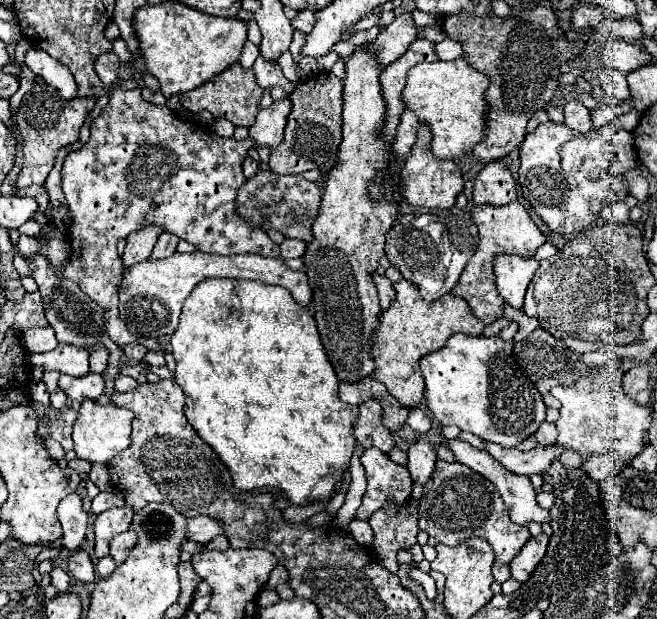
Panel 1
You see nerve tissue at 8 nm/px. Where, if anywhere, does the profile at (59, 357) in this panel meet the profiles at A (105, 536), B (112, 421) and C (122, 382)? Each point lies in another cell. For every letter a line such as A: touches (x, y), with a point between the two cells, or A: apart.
A: apart
B: apart
C: apart

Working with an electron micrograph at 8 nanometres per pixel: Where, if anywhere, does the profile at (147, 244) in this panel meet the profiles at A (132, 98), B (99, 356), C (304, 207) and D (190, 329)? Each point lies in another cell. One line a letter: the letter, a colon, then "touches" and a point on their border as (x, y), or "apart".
A: touches (145, 227)
B: apart
C: apart
D: apart

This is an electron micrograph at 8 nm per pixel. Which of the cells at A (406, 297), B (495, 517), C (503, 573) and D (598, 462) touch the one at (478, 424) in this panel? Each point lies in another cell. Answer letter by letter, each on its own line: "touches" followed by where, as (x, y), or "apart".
A: touches (438, 350)
B: apart
C: apart
D: apart

